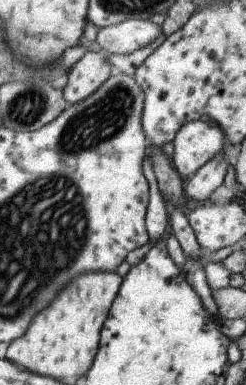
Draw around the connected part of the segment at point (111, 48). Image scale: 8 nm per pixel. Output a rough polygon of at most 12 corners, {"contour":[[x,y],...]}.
{"contour":[[149,20],[99,28],[94,41],[123,55],[147,46],[161,33]]}

